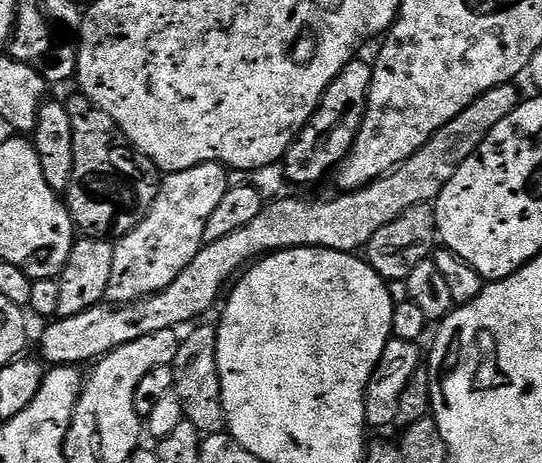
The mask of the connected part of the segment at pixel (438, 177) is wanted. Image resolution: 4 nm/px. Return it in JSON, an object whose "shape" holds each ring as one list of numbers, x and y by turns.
{"shape":[[515,83,499,84,486,90,486,94,482,94,473,104,466,106,466,110,462,110,462,114,458,114,458,118,446,122,446,126,442,126,442,130,434,133,426,142,426,146,418,149,406,163,401,164,388,175,381,176,379,180,369,184,366,188,357,188,355,192,336,194,333,200,312,201,277,198,271,201,260,211,258,218,254,218,254,222,250,222,250,226,242,226,242,230,234,230,234,234,226,234,226,238,218,238,218,242,205,244,199,254,192,259,190,266,186,266,186,270,182,270,182,274,178,274,178,278,174,278,174,282,170,282,170,286,166,286,166,290,155,292,144,300,136,300,133,304,107,306,108,308,104,308,105,306,87,308,82,310,82,314,61,316,45,323,48,325,45,326,44,333,40,336,39,359,48,366,85,366,84,364,88,363,91,365,101,356,107,356,114,349,121,348,122,345,134,342,138,338,158,334,162,330,179,329,179,324,189,323,188,325,191,325,193,322,204,318,199,318,199,316,206,315,215,306,220,291,222,291,221,296,225,291,224,283,228,279,231,281,245,266,251,265,257,258,263,258,273,252,283,252,285,248,329,248,335,252,356,254,367,249,370,238,374,238,374,234,378,234,378,230,382,230,382,226,394,222,394,218,406,214,406,210,410,210,414,206,435,201,440,191,446,186,446,182,450,182,450,178,454,178,454,174,460,169,462,162,466,162,466,158,479,152,486,134,490,134,490,130,494,130,494,126,498,126,498,122,502,122,502,118,506,118,506,114,510,114,520,105,522,93,516,87]]}

